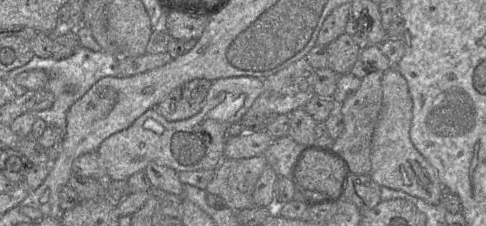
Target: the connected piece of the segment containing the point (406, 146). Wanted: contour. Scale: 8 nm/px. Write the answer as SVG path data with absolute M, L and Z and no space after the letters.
M396 67L383 73L382 105L371 142L371 170L369 175L379 185L401 190L430 204L438 204L442 184L436 170L415 148L410 139L412 98L404 76Z

